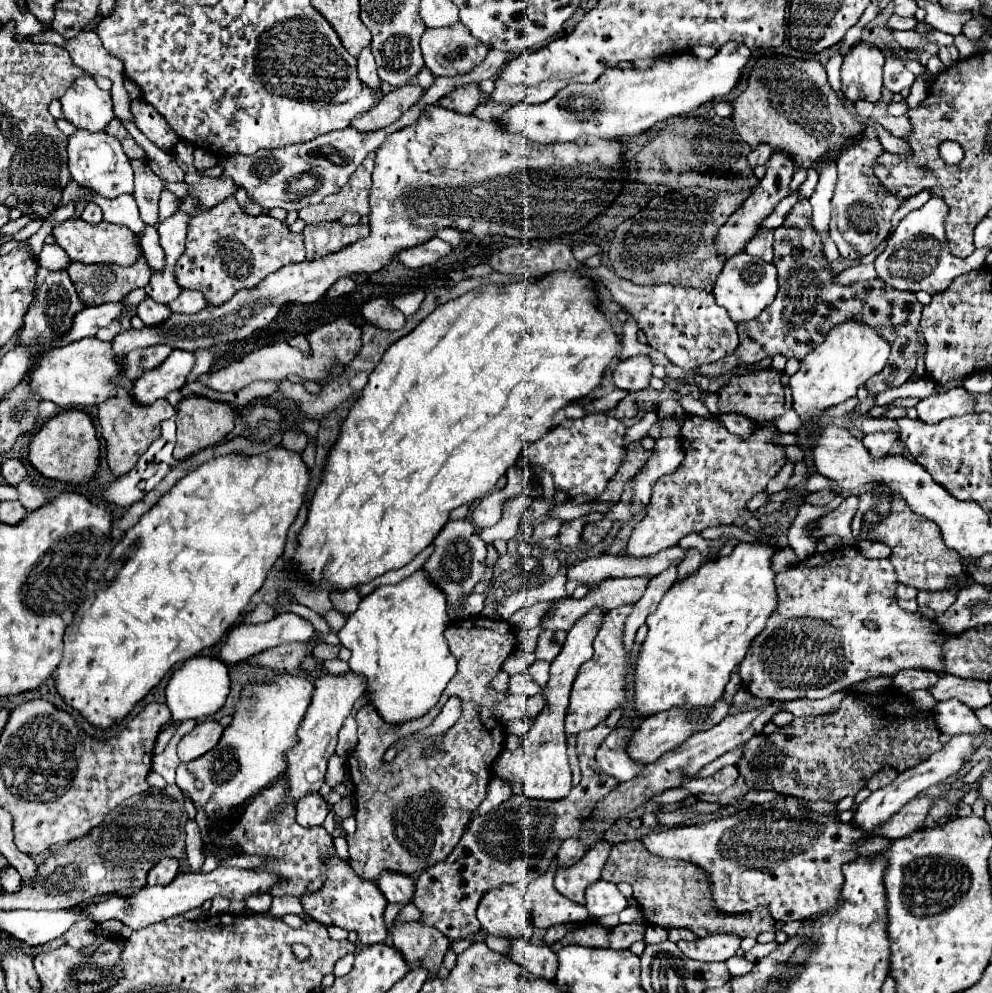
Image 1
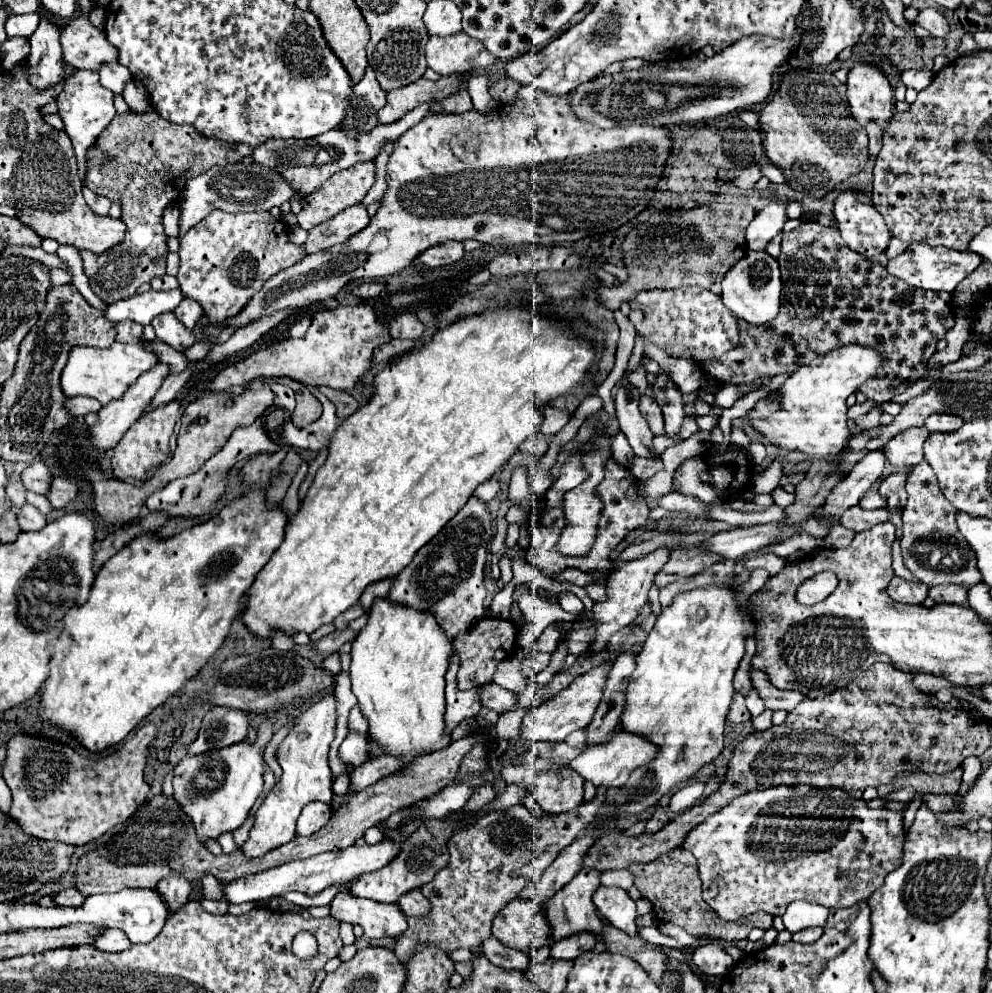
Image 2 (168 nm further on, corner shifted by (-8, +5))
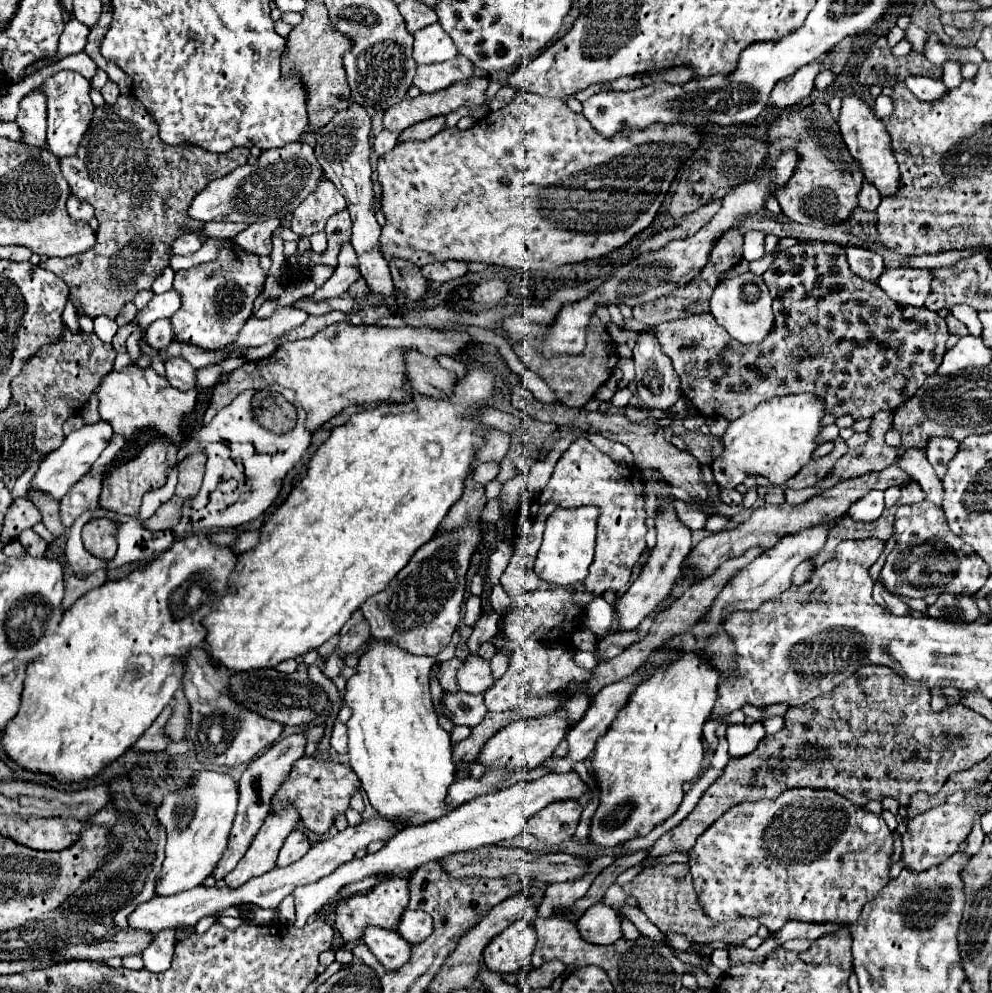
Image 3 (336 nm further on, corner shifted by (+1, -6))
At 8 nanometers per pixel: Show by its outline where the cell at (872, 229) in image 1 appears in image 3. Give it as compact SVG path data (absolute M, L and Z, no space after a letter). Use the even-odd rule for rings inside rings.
M845 247L847 261L851 265L851 271L855 275L861 275L863 279L879 279L883 267L883 257L871 249L865 247Z

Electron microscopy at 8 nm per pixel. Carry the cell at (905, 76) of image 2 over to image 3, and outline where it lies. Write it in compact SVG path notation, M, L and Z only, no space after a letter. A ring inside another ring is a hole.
M909 77L903 81L907 85L907 89L921 101L929 101L929 99L937 99L941 95L945 95L947 87L943 85L943 81L939 79L931 79L931 77Z

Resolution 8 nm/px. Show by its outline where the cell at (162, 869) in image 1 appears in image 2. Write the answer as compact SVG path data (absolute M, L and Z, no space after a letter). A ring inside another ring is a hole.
M170 874L170 876L166 876L158 884L156 890L158 890L158 894L162 898L166 898L166 904L170 908L170 914L174 914L174 912L178 912L188 902L188 896L192 892L192 886L190 886L190 882L184 876Z

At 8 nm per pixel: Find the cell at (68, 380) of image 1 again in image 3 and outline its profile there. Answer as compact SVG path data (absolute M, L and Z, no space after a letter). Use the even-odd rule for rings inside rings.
M129 365L121 371L113 369L105 377L101 377L95 393L99 399L99 415L101 419L109 419L109 423L113 423L115 433L131 437L139 429L153 427L157 433L169 437L173 443L181 443L181 419L191 413L197 397L195 389L179 391L171 387L169 381L153 367L141 369L139 365Z

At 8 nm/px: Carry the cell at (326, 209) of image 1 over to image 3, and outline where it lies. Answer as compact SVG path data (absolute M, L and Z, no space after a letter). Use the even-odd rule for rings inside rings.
M321 179L317 189L293 211L291 231L299 237L311 237L325 231L325 223L339 211L347 209L347 199L329 181Z

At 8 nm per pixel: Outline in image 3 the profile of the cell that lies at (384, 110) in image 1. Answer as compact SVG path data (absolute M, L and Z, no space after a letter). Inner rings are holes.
M473 77L473 79L465 79L461 83L453 83L449 89L441 89L437 93L421 93L419 97L405 97L401 103L385 109L383 113L383 127L389 129L389 131L403 131L419 121L425 121L429 117L435 117L435 115L447 115L451 111L455 111L457 107L471 107L471 117L473 119L481 119L485 113L481 109L483 101L485 101L485 89L487 89L489 81L483 79L483 77Z

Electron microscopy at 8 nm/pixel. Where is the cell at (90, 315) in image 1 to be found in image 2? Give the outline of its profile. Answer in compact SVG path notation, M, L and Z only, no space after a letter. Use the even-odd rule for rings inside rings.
M180 288L170 290L170 292L156 292L148 290L144 294L136 294L130 300L120 300L108 306L106 318L110 322L122 322L122 320L132 320L142 326L150 324L158 314L172 312L180 302L182 302L182 292Z

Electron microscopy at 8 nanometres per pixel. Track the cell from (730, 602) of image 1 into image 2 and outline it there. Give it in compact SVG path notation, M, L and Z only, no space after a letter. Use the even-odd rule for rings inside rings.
M744 570L734 578L730 588L724 586L706 586L692 592L678 594L674 602L662 610L656 620L656 626L648 634L642 650L636 654L636 670L630 676L630 684L626 688L626 708L622 712L622 730L630 734L638 734L652 744L658 746L658 756L632 772L628 782L620 788L620 794L614 796L614 804L626 816L638 816L650 806L656 806L662 796L670 794L680 782L690 780L704 764L716 760L724 750L724 722L728 714L728 706L732 702L732 678L744 656L744 640L746 634L756 632L754 616L750 608L742 612L736 606L734 594L736 586L748 582L750 572Z

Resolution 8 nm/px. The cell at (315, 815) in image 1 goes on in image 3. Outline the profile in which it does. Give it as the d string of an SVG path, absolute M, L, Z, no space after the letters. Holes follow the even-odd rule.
M295 829L289 833L289 837L285 839L281 851L279 851L279 859L277 859L277 867L287 867L293 861L301 859L307 851L311 849L311 843L305 835L303 829Z

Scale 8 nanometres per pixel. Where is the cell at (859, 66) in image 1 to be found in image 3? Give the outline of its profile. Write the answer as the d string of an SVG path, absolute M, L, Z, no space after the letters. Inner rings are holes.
M847 95L843 97L843 107L839 113L839 127L841 127L843 141L849 147L849 153L861 163L865 179L869 179L881 191L881 195L893 195L899 187L899 169L897 169L895 153L891 149L891 139L889 139L883 119L875 117L873 109L859 97Z

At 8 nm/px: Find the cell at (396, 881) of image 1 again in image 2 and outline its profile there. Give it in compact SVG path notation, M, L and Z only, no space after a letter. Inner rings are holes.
M412 890L410 894L404 894L398 906L406 916L426 916L432 910L430 902L422 896L420 890Z

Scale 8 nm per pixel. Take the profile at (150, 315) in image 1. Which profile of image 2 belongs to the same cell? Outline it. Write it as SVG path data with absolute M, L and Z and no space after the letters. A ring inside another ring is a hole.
M172 312L156 316L152 320L152 326L156 330L156 336L178 352L186 352L186 348L190 348L196 342L194 334L190 330L186 330Z

